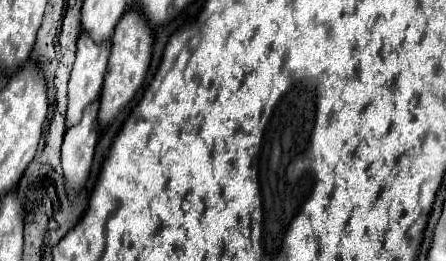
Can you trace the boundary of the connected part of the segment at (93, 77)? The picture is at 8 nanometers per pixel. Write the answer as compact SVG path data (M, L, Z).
M82 35L78 39L76 61L68 81L66 127L76 125L82 119L84 109L100 97L108 57L110 57L108 43L94 43L88 35Z

